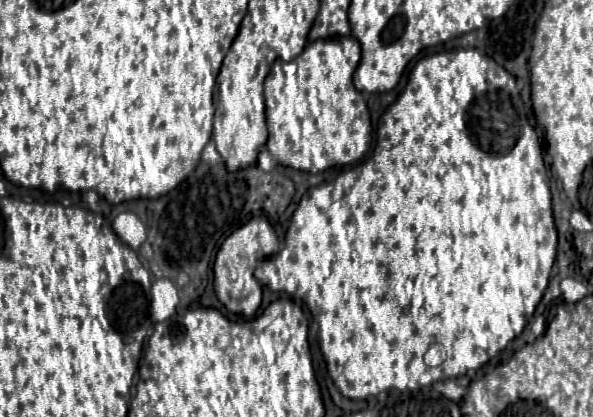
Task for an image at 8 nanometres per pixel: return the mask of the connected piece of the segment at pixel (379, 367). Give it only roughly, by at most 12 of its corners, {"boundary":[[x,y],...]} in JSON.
{"boundary":[[424,55],[254,275],[344,397],[524,331],[556,261],[516,81]]}

